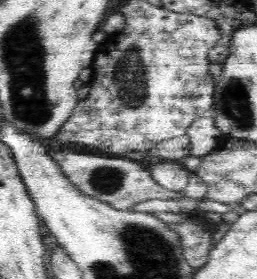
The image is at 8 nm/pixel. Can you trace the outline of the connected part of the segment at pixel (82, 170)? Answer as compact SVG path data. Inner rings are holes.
M52 150L51 157L60 165L66 178L80 192L96 198L118 210L132 209L145 200L160 198L168 200L180 196L179 191L166 190L156 182L149 168L138 161L115 155L90 154L91 151L74 152L74 150Z

